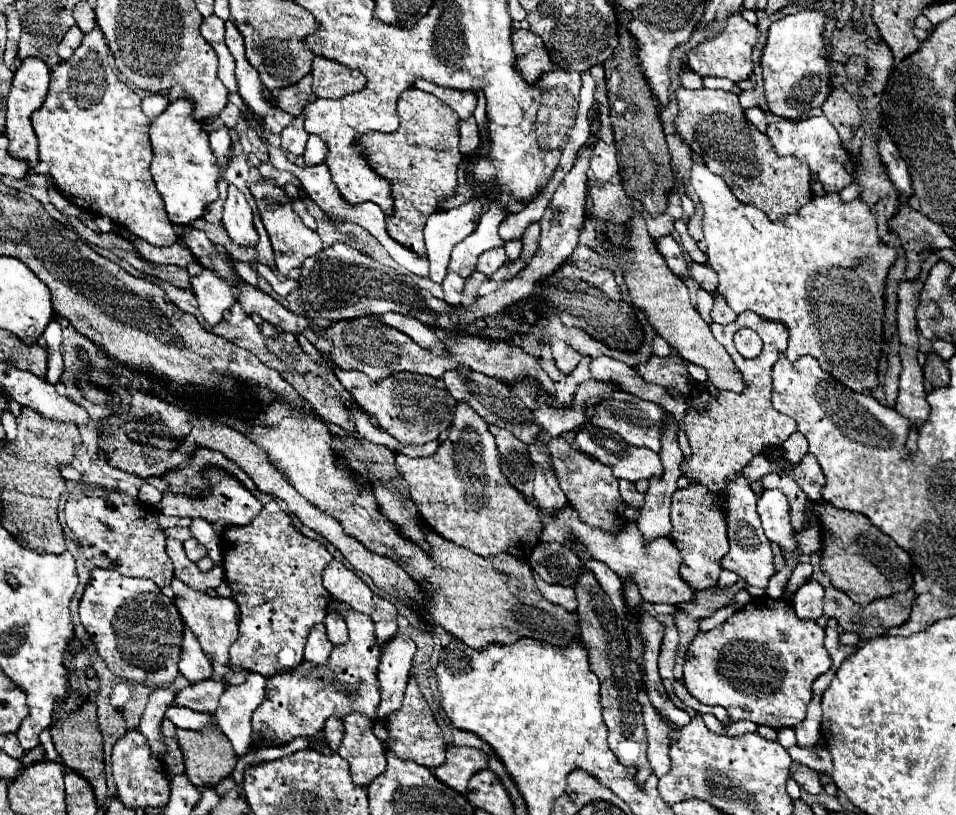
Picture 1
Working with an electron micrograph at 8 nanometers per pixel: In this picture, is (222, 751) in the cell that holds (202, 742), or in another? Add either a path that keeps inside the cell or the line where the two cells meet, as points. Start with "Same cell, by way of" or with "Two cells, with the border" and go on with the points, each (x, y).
Same cell, by way of (212, 751)

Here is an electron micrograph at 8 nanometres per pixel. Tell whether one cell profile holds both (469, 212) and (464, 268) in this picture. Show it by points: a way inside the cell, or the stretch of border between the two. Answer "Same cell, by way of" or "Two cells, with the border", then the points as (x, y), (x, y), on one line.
Two cells, with the border (447, 272), (452, 249), (475, 231), (477, 222), (482, 218), (482, 215), (486, 211), (491, 210), (491, 206), (495, 204)

